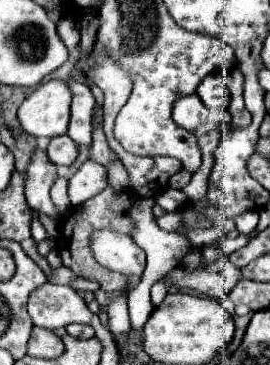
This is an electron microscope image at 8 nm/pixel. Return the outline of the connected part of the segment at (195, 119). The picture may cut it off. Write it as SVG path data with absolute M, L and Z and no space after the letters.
M185 95L181 99L175 101L173 105L173 121L189 131L195 131L197 125L205 123L209 109L199 101L199 97L193 95Z

